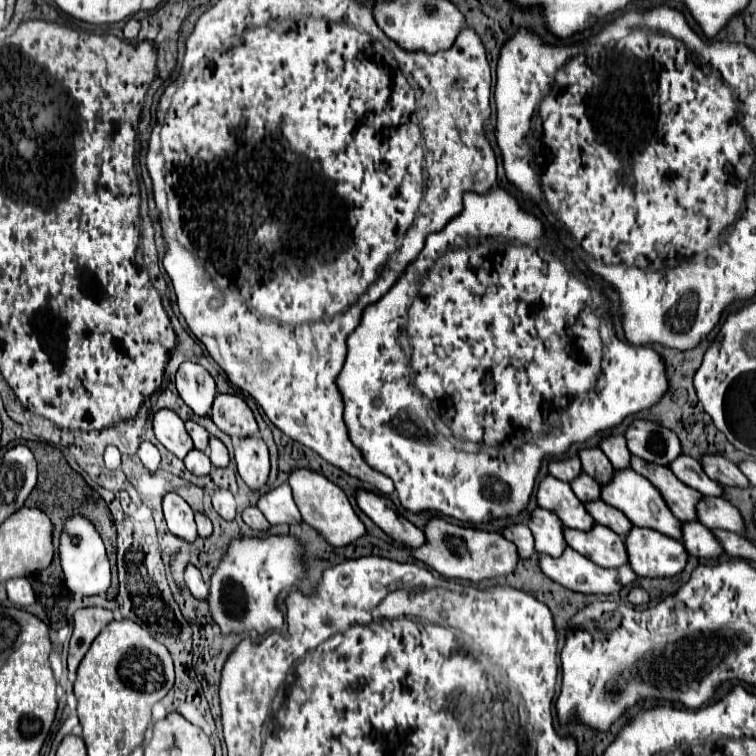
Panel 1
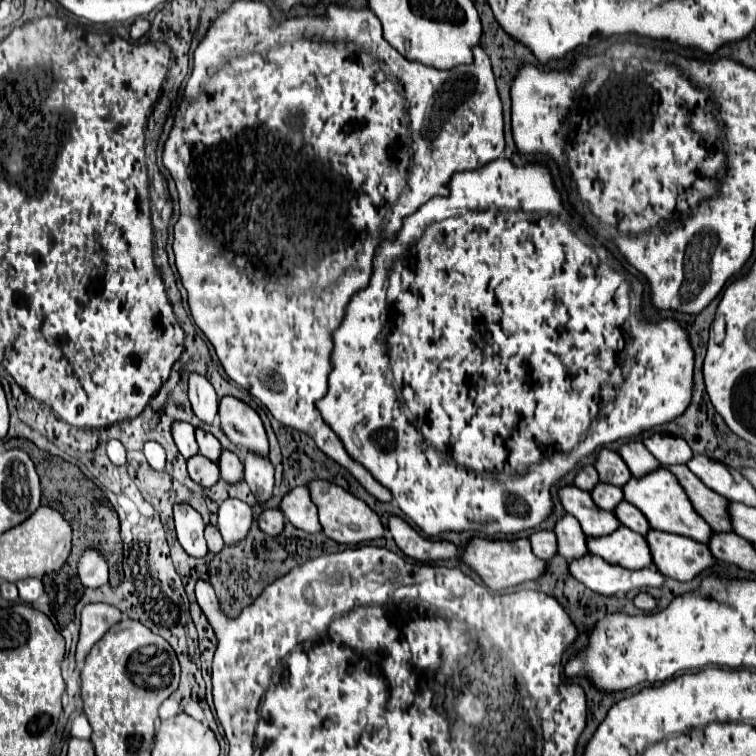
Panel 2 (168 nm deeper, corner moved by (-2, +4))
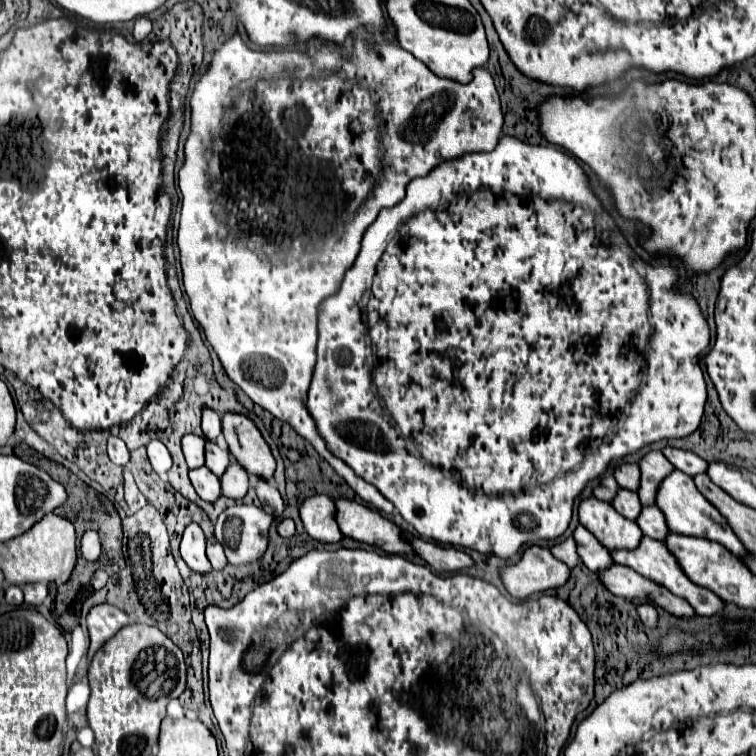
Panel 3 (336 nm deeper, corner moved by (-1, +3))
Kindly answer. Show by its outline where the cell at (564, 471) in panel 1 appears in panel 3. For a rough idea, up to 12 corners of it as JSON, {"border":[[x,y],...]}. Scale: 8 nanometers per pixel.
{"border":[[605,473],[593,495],[601,501],[611,501],[619,485],[611,473]]}

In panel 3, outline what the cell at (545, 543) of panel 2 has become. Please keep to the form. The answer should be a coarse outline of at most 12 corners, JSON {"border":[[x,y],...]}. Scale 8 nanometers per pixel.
{"border":[[569,537],[555,543],[551,555],[567,567],[579,563],[575,541]]}

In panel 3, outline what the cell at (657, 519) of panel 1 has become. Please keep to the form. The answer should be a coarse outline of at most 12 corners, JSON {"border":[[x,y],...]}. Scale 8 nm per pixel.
{"border":[[677,469],[655,495],[671,533],[747,549],[689,475]]}

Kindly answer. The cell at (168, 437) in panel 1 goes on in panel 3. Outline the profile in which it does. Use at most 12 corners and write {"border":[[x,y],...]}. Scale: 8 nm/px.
{"border":[[185,435],[183,455],[189,469],[205,465],[205,439]]}

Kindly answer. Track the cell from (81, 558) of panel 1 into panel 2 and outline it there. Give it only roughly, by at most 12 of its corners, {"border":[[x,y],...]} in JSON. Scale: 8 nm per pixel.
{"border":[[96,550],[78,562],[78,578],[86,588],[108,582],[108,564]]}

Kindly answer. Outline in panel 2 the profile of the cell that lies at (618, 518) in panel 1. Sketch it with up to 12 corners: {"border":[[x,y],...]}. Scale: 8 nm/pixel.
{"border":[[620,502],[616,516],[624,526],[646,536],[646,516],[630,502]]}

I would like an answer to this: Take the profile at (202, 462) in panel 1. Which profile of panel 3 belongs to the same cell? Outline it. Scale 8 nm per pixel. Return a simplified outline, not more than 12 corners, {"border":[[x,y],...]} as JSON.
{"border":[[207,467],[191,469],[189,479],[197,495],[217,501],[221,495],[219,477]]}

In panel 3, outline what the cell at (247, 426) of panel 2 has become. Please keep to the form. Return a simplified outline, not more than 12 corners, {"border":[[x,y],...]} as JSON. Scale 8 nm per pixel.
{"border":[[223,415],[233,457],[251,475],[271,479],[275,459],[257,425]]}

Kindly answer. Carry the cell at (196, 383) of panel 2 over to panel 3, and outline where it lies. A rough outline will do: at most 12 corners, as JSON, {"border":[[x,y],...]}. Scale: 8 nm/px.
{"border":[[203,407],[201,427],[209,441],[221,433],[221,415]]}

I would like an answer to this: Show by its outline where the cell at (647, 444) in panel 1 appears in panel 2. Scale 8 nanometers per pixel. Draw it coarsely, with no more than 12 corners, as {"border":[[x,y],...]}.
{"border":[[654,434],[644,446],[664,464],[688,464],[690,446],[668,434]]}

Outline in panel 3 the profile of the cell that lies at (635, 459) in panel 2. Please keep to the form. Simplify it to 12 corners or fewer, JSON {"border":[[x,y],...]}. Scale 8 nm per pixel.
{"border":[[661,451],[641,461],[639,499],[653,505],[659,483],[675,469]]}

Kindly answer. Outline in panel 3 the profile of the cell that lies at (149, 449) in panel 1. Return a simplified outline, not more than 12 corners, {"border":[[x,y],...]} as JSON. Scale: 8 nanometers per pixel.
{"border":[[161,441],[147,445],[153,471],[163,477],[171,469],[171,455]]}

